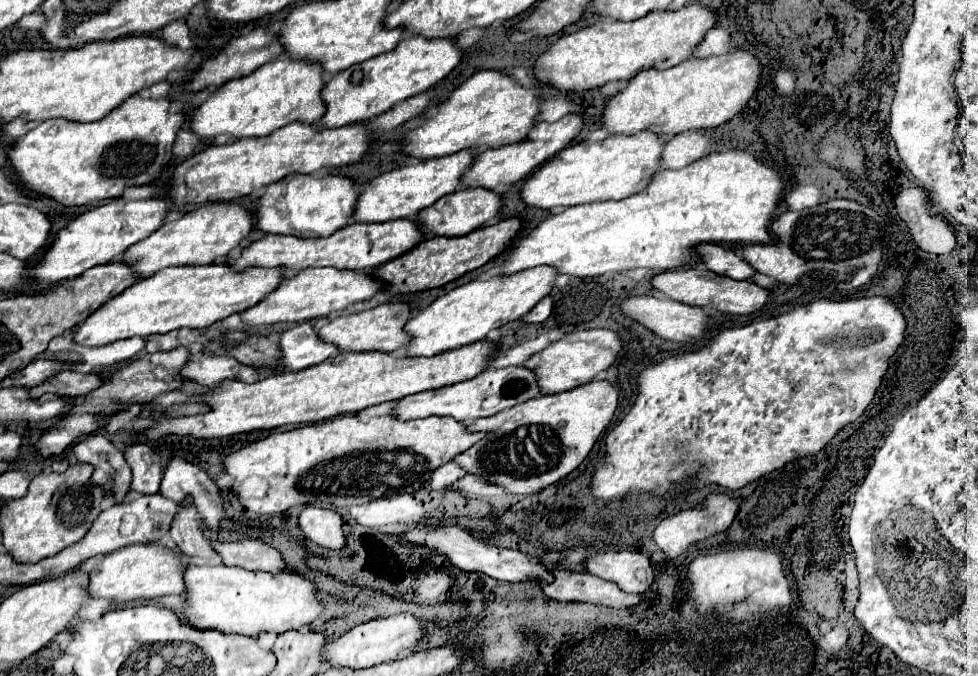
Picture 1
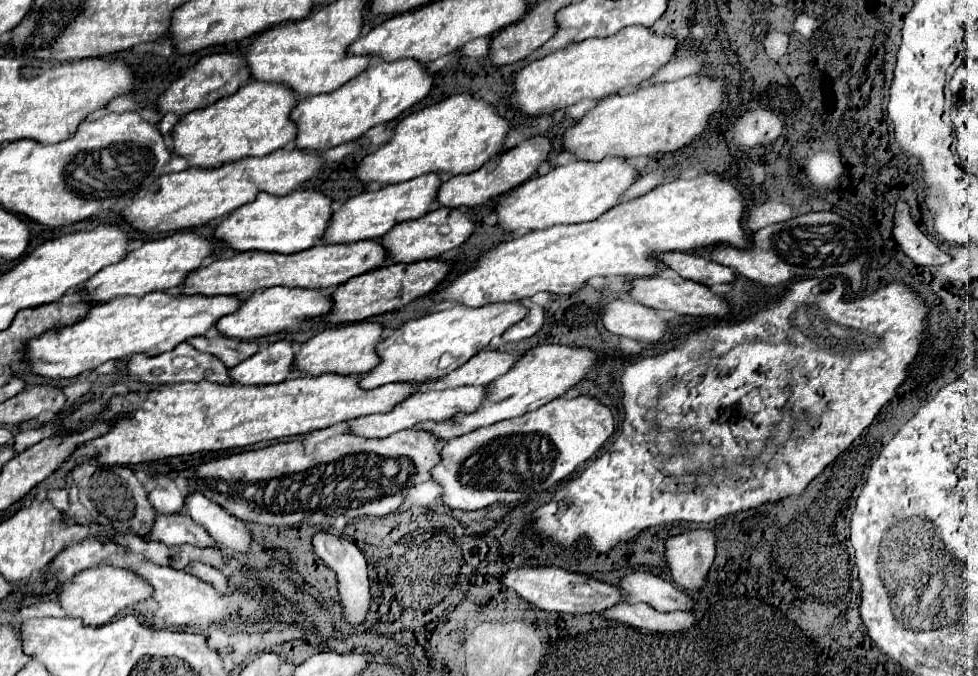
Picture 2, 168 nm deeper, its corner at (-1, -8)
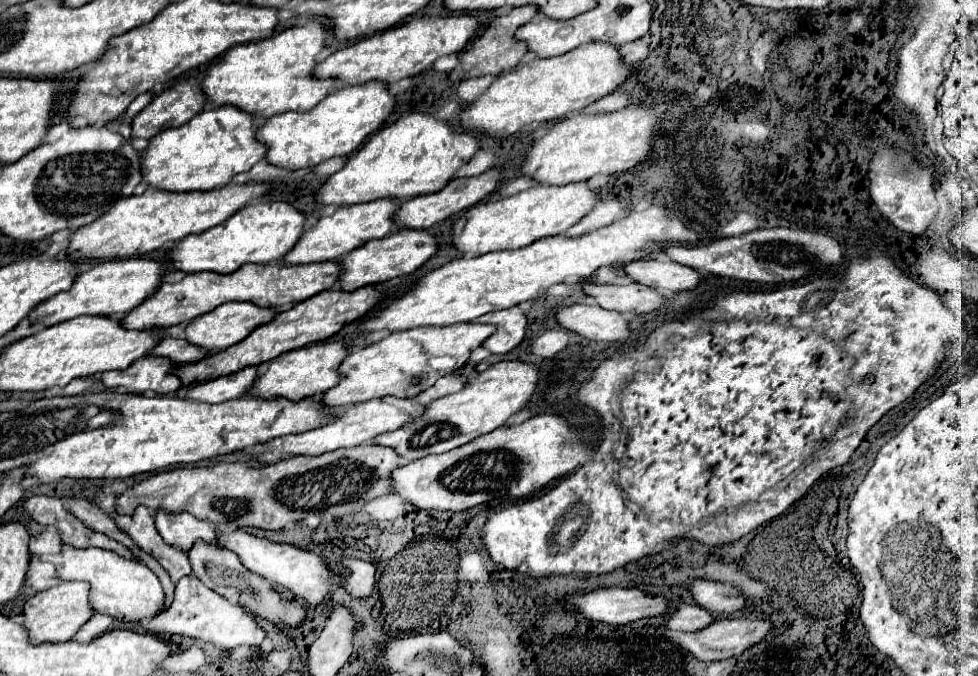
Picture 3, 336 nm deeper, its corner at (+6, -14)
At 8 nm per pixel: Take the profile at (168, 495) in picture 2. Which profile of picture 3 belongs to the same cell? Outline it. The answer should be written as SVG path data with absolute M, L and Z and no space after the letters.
M158 510L156 528L168 546L180 548L184 552L188 552L196 540L218 544L218 524L200 520L188 512L168 514L164 510Z

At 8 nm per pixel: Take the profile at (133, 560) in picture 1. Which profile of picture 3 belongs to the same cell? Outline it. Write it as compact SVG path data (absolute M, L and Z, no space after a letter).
M60 582L58 586L38 592L32 596L24 608L22 608L22 618L24 618L24 628L28 630L28 638L32 644L56 644L56 642L66 642L72 640L74 634L82 628L84 622L90 620L94 610L88 606L88 582Z

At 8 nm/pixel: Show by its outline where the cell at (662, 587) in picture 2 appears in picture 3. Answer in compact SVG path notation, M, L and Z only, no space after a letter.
M680 604L676 608L676 612L672 612L668 616L668 624L666 628L670 630L680 630L680 632L696 632L696 630L702 630L704 626L710 626L714 622L714 616L696 606L696 604Z

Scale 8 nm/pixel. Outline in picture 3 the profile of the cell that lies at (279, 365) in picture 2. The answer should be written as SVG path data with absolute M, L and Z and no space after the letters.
M250 366L240 372L234 372L230 376L222 376L210 382L202 382L186 390L182 396L196 402L208 402L208 404L220 404L232 398L242 398L246 390L252 386L252 380L258 376L258 368Z

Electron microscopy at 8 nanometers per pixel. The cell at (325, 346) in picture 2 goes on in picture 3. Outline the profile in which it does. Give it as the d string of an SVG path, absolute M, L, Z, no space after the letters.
M320 342L320 344L310 344L298 350L292 350L284 354L280 360L272 360L266 364L266 372L258 374L254 384L248 388L246 394L254 398L288 398L288 400L304 400L316 394L326 392L328 388L336 386L340 376L338 376L338 366L346 358L346 348L342 342Z

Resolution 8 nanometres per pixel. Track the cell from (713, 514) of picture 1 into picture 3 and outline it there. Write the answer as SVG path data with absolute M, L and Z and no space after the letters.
M694 580L688 588L698 606L716 612L716 614L734 614L748 610L748 600L742 592L738 592L730 584L710 582L710 580Z

